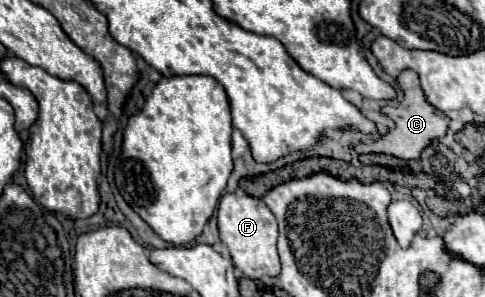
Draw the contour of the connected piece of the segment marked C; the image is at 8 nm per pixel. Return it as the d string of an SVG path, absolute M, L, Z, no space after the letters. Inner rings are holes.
M404 70L398 76L398 84L404 90L404 102L400 102L396 108L384 108L384 112L396 122L396 128L390 130L384 138L380 138L372 144L358 144L356 146L358 154L390 154L390 156L396 156L396 158L402 158L402 160L416 160L416 158L420 158L422 150L434 138L440 138L440 136L446 134L450 118L444 112L436 110L432 104L428 104L426 96L420 88L418 74L414 70Z

